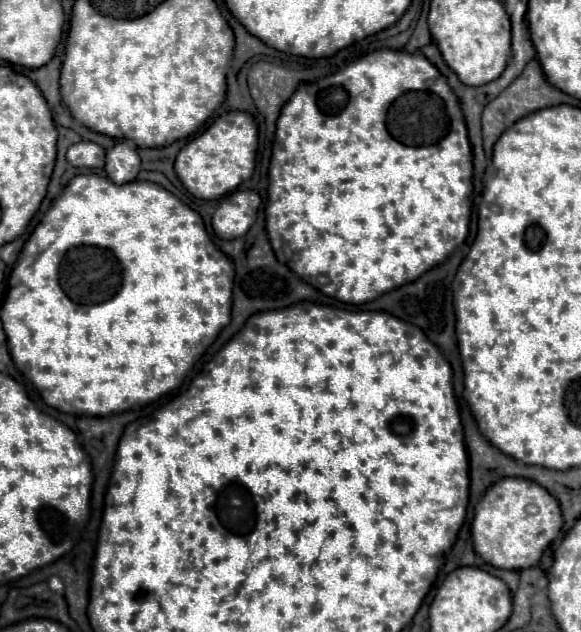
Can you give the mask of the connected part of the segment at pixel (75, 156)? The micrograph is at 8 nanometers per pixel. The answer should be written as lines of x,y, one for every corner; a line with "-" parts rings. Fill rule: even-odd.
78,142
78,144
72,144
68,148
68,154
66,154
66,160
80,168
80,166
88,166
88,168
102,168
104,166
104,148
94,144
94,142

